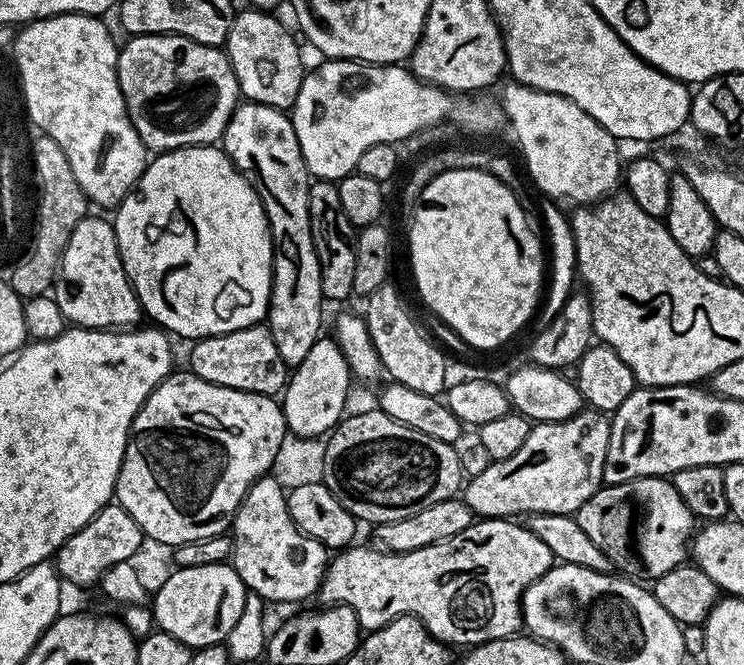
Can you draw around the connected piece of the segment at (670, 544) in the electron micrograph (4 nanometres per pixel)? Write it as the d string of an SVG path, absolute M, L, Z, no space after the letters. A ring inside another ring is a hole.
M643 476L625 484L601 486L574 515L594 546L598 546L625 577L657 578L689 559L694 517L676 493L671 479Z

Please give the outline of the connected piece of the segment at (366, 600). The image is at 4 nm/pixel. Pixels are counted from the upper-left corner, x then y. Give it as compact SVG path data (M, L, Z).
M480 518L466 530L454 534L448 540L443 540L430 546L422 546L418 550L410 550L409 552L389 552L387 550L381 550L379 547L376 547L377 549L356 547L349 546L337 551L331 557L328 571L324 573L324 580L320 583L318 593L319 603L324 606L347 604L348 607L356 611L356 617L358 618L361 629L367 630L368 632L376 632L379 628L386 626L394 618L398 618L399 616L417 616L426 626L426 630L430 630L430 634L434 638L438 638L443 644L449 646L457 646L456 644L471 646L481 644L482 642L490 642L494 638L506 638L507 636L517 635L522 628L522 601L524 599L524 591L535 580L542 578L542 574L546 574L554 566L554 558L550 554L550 546L546 546L546 542L541 542L539 538L534 538L534 534L527 526L512 518Z

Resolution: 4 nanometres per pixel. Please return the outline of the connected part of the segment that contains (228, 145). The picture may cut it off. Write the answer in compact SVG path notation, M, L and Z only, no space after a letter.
M241 102L237 104L222 137L224 152L232 159L236 169L252 183L264 207L268 229L272 235L272 293L268 299L266 326L278 346L278 354L289 370L297 368L310 354L310 346L321 339L320 319L324 312L320 307L326 304L322 294L322 278L318 266L318 254L314 250L314 238L310 230L308 209L308 167L298 146L298 134L294 134L291 115L287 111L271 108L265 104Z

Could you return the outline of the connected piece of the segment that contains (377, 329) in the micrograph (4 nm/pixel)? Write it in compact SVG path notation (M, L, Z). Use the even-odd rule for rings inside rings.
M387 282L381 285L376 292L367 297L365 304L368 305L362 309L364 321L366 321L370 330L370 338L374 342L374 350L378 350L380 367L385 373L388 371L392 375L389 377L397 384L410 386L410 390L419 390L421 394L440 396L445 391L445 373L449 361L424 337L423 330L416 325L415 318L408 313L408 308L404 305L404 300L400 297L399 290L392 284L392 282Z

